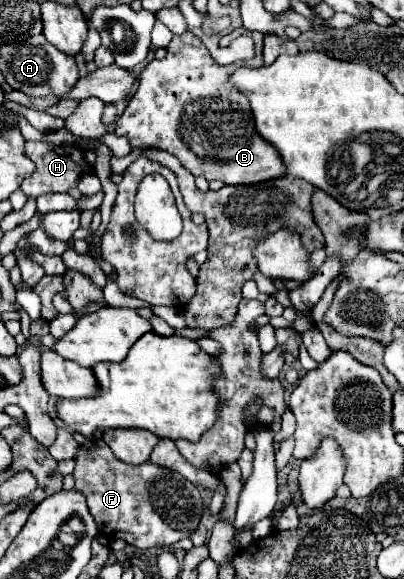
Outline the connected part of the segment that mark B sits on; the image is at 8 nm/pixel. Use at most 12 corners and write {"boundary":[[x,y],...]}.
{"boundary":[[186,31],[134,75],[108,65],[68,99],[134,97],[116,135],[172,153],[194,177],[286,175],[248,99]]}

